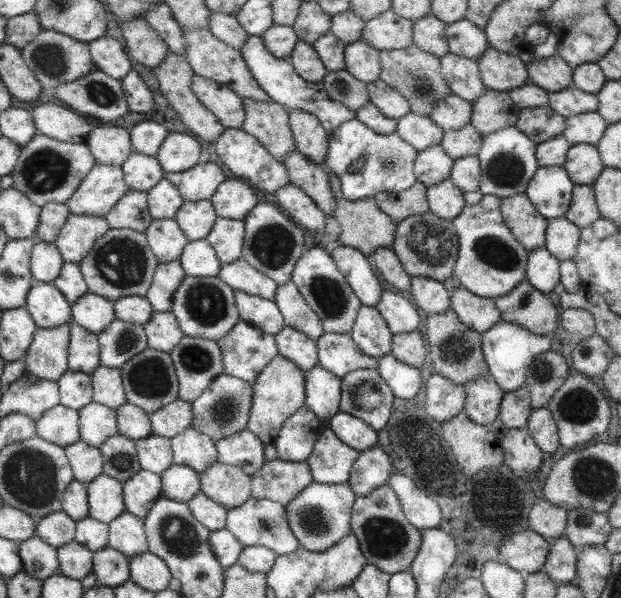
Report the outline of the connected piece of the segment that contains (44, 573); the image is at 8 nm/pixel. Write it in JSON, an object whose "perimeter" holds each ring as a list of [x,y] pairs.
{"perimeter":[[[38,536],[20,542],[23,571],[45,581],[60,572],[59,549]]]}

